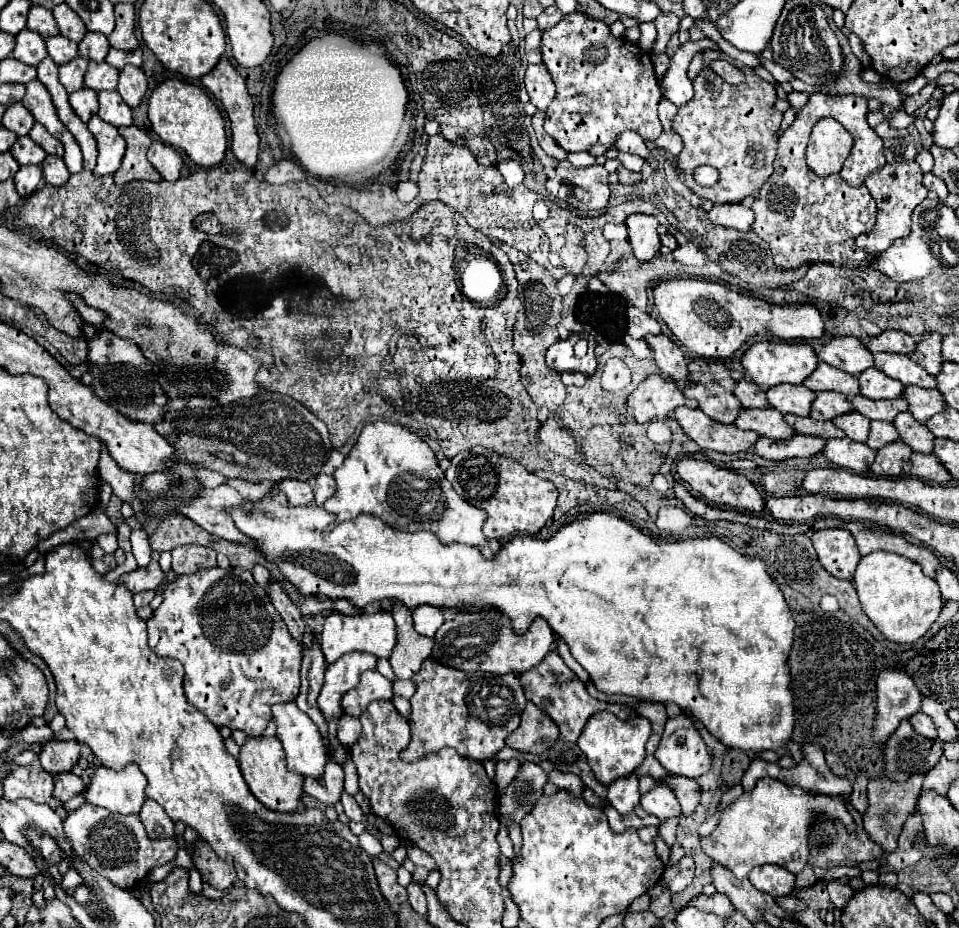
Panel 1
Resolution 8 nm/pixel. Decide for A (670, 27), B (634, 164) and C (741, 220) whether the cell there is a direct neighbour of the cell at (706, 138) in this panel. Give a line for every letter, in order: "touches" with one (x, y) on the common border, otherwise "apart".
A: apart
B: apart
C: touches (727, 203)

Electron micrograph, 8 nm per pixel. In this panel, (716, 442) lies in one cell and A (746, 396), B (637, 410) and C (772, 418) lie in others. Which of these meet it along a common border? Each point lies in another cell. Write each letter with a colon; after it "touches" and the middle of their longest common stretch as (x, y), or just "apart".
A: apart
B: touches (685, 406)
C: touches (747, 429)

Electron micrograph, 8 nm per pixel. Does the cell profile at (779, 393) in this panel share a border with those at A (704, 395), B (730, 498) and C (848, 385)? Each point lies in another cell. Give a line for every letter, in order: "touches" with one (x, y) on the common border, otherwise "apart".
A: apart
B: apart
C: touches (808, 387)

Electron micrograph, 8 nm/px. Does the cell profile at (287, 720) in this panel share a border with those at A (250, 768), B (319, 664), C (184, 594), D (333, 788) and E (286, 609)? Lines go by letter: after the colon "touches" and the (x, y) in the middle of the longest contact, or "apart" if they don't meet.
A: touches (285, 758)
B: touches (316, 725)
C: touches (276, 704)
D: touches (321, 775)
E: apart

